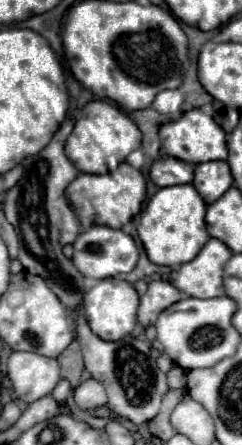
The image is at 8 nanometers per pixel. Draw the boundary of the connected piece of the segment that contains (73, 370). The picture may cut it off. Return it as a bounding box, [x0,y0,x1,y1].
[58,341,84,387]

